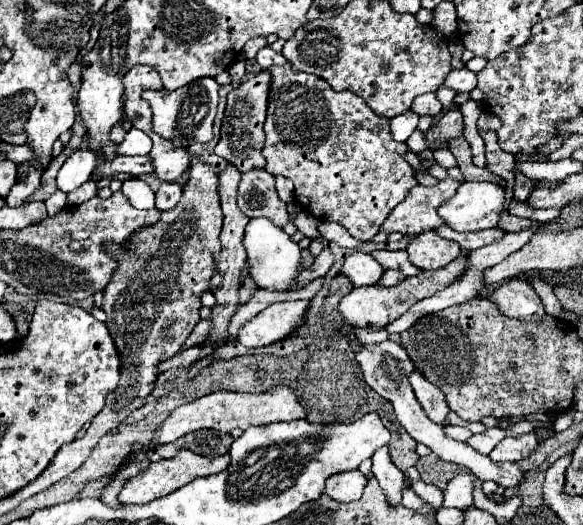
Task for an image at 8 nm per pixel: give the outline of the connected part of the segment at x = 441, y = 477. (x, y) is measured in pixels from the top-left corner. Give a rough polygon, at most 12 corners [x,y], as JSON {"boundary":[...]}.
{"boundary":[[434,454],[416,464],[420,478],[446,490],[454,476],[468,474],[460,464],[444,462]]}

